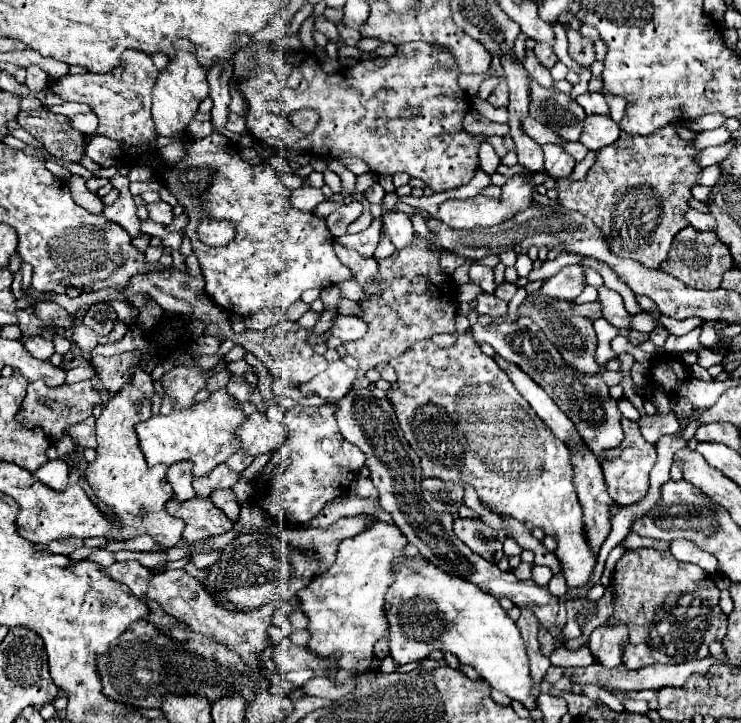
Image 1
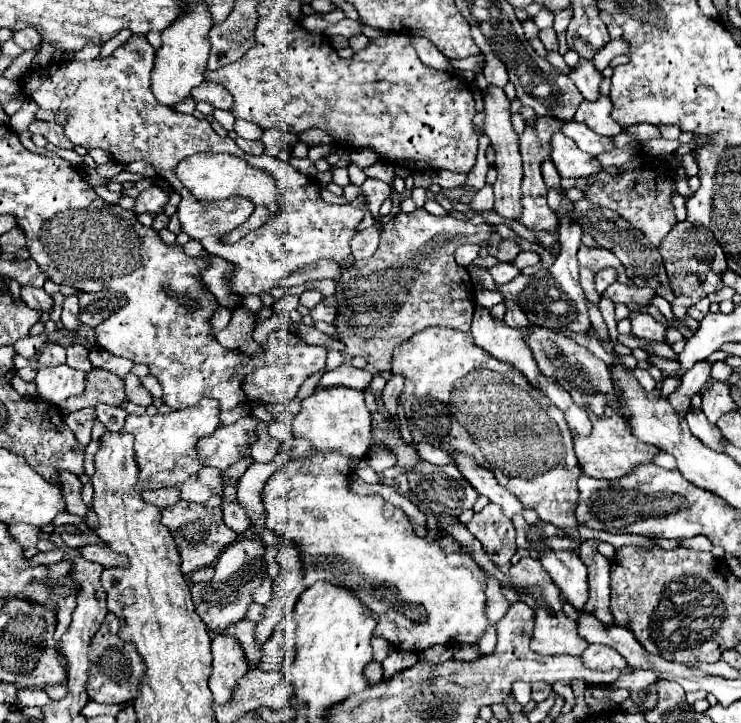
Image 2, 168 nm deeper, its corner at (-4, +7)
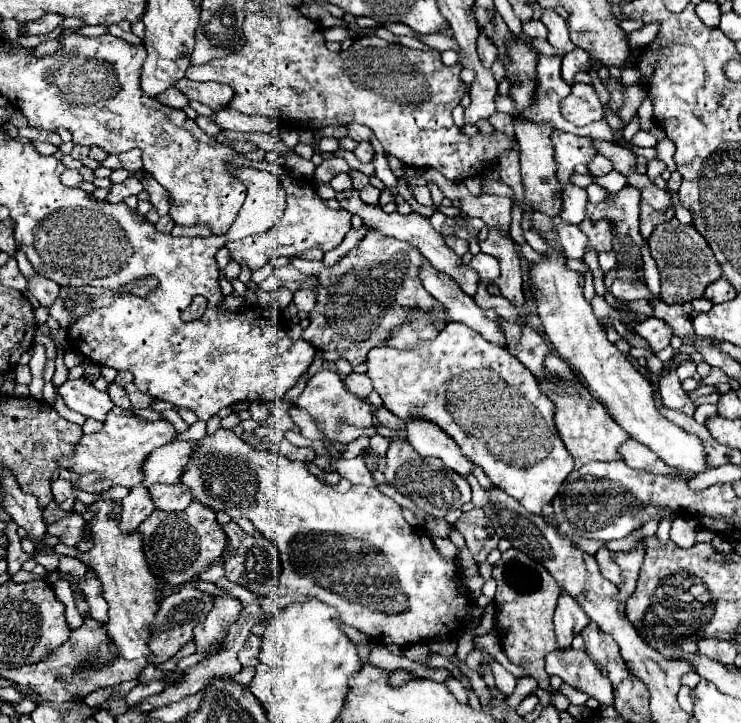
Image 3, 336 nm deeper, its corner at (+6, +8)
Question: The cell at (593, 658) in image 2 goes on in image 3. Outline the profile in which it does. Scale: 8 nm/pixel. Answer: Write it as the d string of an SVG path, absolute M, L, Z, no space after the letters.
M568 648L566 652L550 652L546 656L546 672L548 676L560 676L566 684L590 694L600 704L614 702L610 680L604 678L598 664L590 660L586 650Z

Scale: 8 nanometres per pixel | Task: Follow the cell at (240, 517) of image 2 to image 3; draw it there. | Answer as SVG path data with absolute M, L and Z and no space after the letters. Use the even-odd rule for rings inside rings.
M232 520L228 524L222 524L222 530L226 532L226 536L230 538L230 554L224 562L224 568L226 568L226 578L230 582L236 582L244 588L248 588L250 592L254 594L266 594L270 590L274 590L280 582L280 574L282 574L282 566L280 566L280 556L278 556L278 550L276 550L276 544L266 540L262 534L258 534L258 538L254 536L248 536L242 532L242 528ZM232 552L238 552L238 554L232 554Z

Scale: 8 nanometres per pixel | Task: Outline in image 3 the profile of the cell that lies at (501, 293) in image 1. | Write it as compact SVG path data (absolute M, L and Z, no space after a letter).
M482 252L472 258L470 268L474 268L478 272L482 282L494 282L500 276L498 260L494 256L488 256L488 254L482 254Z

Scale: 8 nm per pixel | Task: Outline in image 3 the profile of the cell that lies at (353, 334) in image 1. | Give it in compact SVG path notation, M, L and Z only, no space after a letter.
M296 290L294 292L294 304L302 312L310 312L316 304L316 294L314 290Z

